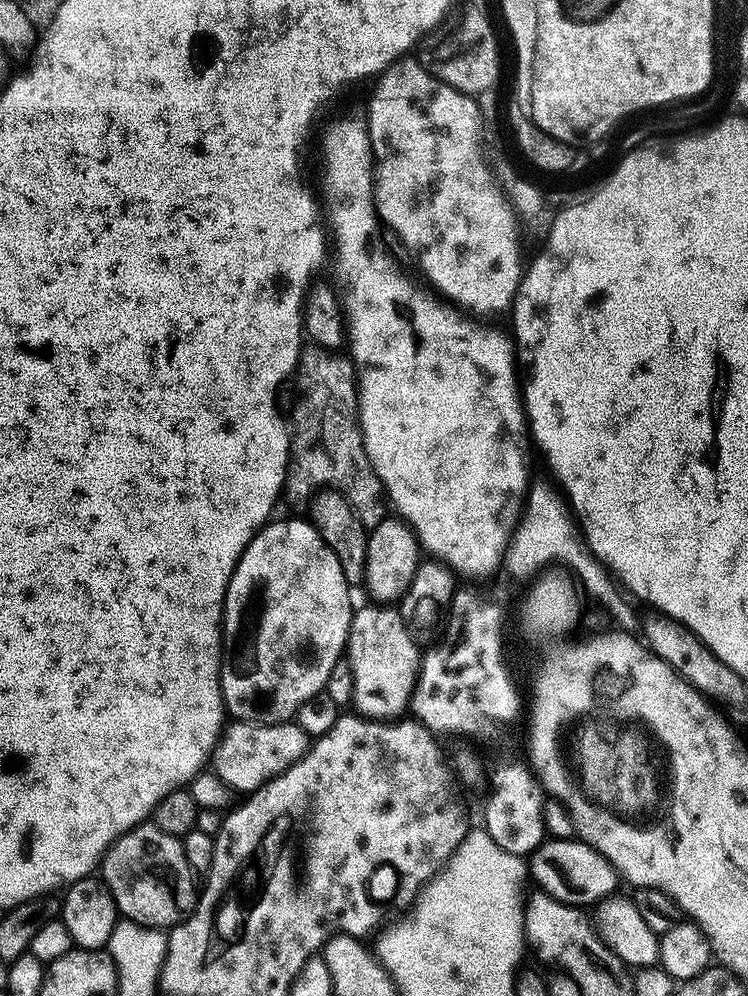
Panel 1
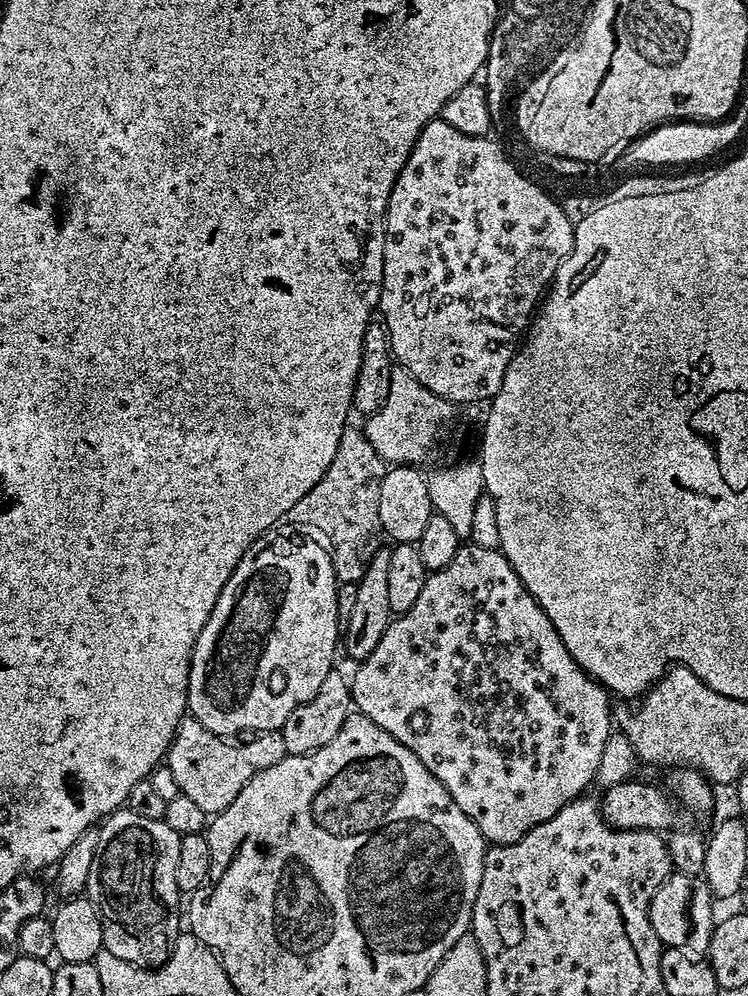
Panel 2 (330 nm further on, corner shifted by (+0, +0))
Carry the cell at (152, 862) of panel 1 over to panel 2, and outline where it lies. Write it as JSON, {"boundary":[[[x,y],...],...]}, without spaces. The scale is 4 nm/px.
{"boundary":[[[127,810],[113,812],[99,825],[99,829],[98,850],[90,866],[86,896],[100,915],[103,951],[114,954],[114,958],[122,958],[122,962],[135,968],[155,970],[167,962],[176,945],[176,937],[182,932],[182,893],[178,890],[178,882],[174,882],[181,837],[170,830],[163,819],[141,818]]]}

